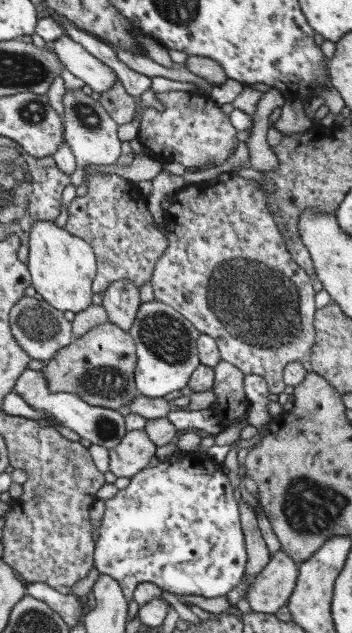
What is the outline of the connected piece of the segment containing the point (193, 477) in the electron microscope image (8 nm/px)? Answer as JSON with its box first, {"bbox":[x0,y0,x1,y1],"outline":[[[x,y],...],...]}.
{"bbox":[94,456,247,602],"outline":[[[210,456],[206,458],[182,458],[182,462],[176,462],[176,464],[166,464],[166,460],[164,460],[164,466],[158,464],[146,467],[139,476],[129,479],[128,486],[119,490],[114,498],[106,500],[104,517],[102,517],[102,523],[100,529],[98,529],[100,537],[95,543],[94,565],[99,570],[100,575],[107,574],[119,582],[128,602],[132,600],[133,592],[141,582],[153,582],[161,590],[167,590],[176,595],[196,594],[196,596],[204,596],[204,598],[225,596],[225,594],[234,590],[243,579],[247,563],[245,536],[241,527],[240,511],[238,502],[236,502],[236,496],[234,496],[234,489],[227,475],[223,473],[220,464],[214,464],[214,460]]]}

